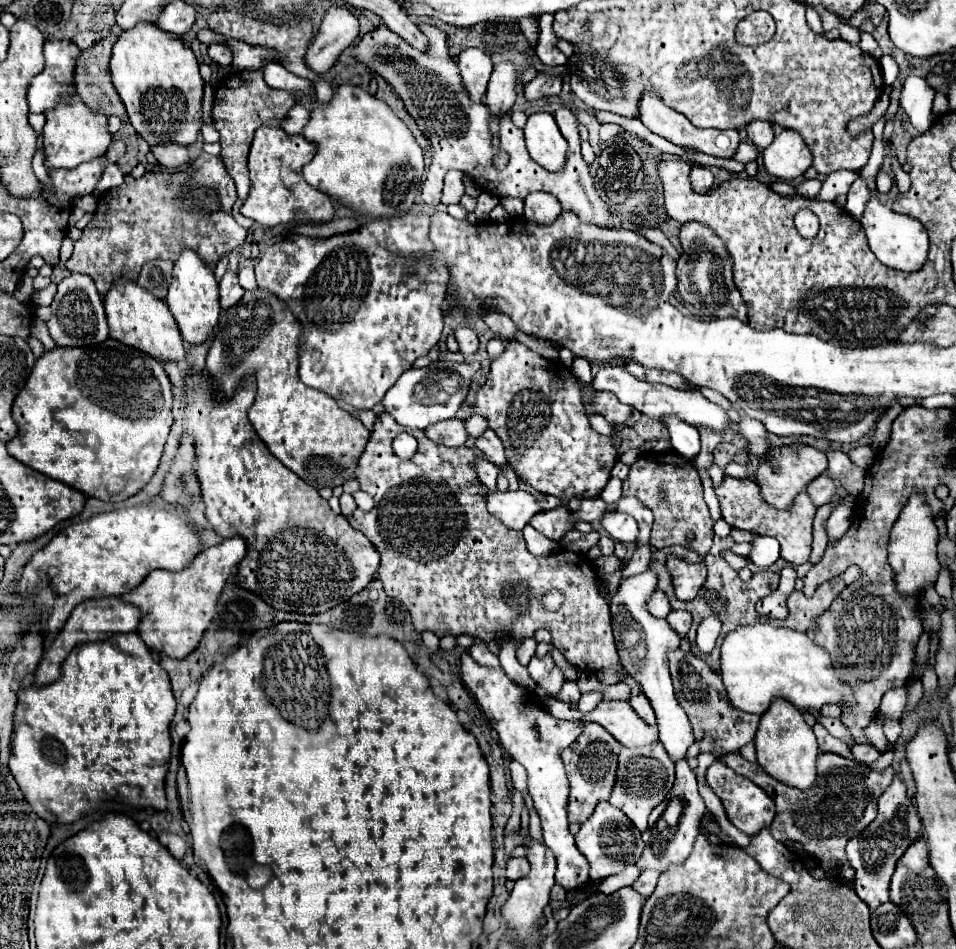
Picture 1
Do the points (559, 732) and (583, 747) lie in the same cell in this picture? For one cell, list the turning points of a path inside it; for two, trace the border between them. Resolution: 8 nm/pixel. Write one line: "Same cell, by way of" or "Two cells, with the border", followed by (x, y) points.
Two cells, with the border (569, 823), (567, 817), (569, 780), (561, 753), (568, 746), (571, 746), (583, 732), (583, 723)

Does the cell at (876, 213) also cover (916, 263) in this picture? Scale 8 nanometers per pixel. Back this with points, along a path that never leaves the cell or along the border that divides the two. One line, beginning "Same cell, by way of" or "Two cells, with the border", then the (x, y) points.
Same cell, by way of (906, 245)

